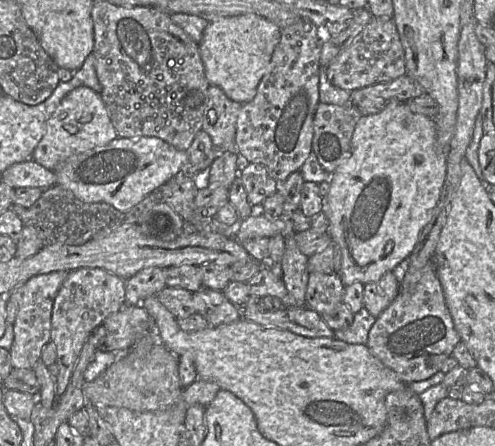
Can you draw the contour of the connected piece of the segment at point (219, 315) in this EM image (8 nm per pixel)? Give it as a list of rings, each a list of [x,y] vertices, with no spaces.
[[[202,288],[192,294],[197,313],[201,314],[210,326],[217,327],[243,318],[239,307],[221,291]]]

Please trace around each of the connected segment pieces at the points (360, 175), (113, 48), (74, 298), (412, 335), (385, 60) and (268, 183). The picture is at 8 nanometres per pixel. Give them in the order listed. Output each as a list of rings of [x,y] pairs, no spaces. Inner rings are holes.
[[[397,100],[388,101],[379,113],[362,115],[355,126],[346,160],[330,176],[330,191],[327,196],[323,197],[322,207],[322,212],[324,212],[329,220],[327,232],[341,249],[342,264],[339,275],[345,286],[349,286],[355,282],[366,284],[378,281],[386,272],[393,271],[401,261],[411,255],[421,231],[433,216],[434,209],[441,195],[445,177],[446,159],[441,146],[437,142],[436,126],[432,118],[412,112],[406,102]]]
[[[93,1],[91,11],[94,31],[94,47],[92,54],[95,57],[95,70],[101,84],[101,98],[105,104],[108,116],[119,137],[157,137],[176,149],[187,151],[196,134],[202,130],[202,120],[208,101],[208,83],[203,62],[200,56],[199,44],[193,41],[179,26],[171,20],[171,14],[155,7],[148,6],[118,6],[107,1]]]
[[[79,268],[68,272],[55,297],[51,318],[51,341],[56,345],[59,367],[55,379],[58,397],[66,391],[88,337],[107,317],[123,308],[125,300],[126,281],[113,273],[101,268]]]
[[[433,262],[428,263],[422,270],[421,275],[416,287],[413,290],[413,293],[401,293],[401,284],[400,284],[400,293],[397,295],[396,299],[391,303],[391,305],[386,308],[377,318],[372,328],[369,331],[367,347],[370,353],[379,359],[386,367],[393,370],[398,378],[406,384],[411,384],[416,381],[422,381],[430,378],[435,373],[440,371],[444,361],[451,356],[455,346],[461,341],[461,338],[455,329],[455,325],[449,311],[449,308],[446,304],[446,299],[442,289],[442,285],[437,276],[436,268]]]
[[[373,17],[354,41],[326,67],[332,85],[353,91],[406,74],[405,54],[392,18]]]
[[[242,161],[240,176],[251,206],[261,206],[267,197],[280,188],[280,183],[261,164]]]

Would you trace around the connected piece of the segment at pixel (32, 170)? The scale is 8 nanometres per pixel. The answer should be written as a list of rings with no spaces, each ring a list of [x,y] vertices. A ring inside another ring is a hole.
[[[27,159],[8,167],[1,176],[1,181],[14,189],[37,187],[47,189],[57,182],[56,173],[33,159]]]

